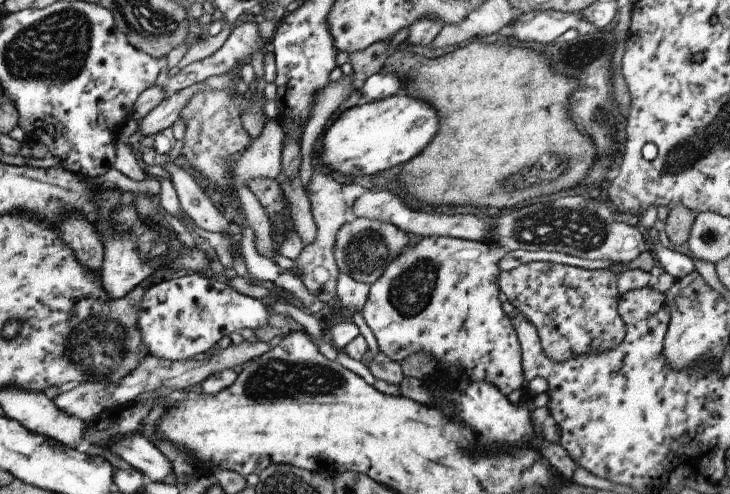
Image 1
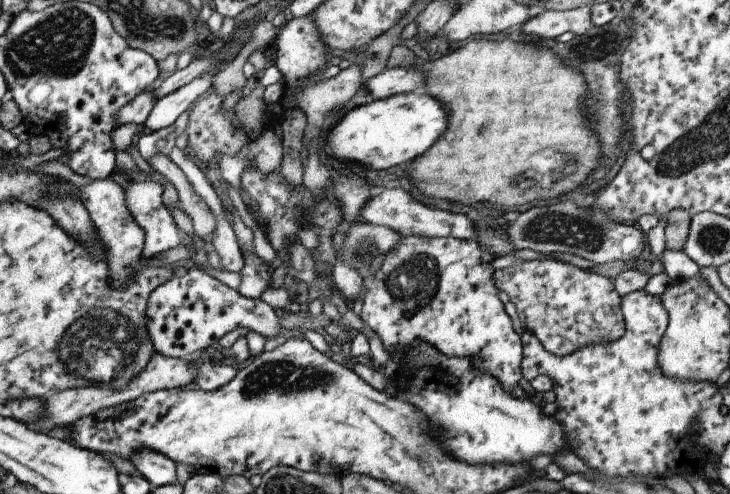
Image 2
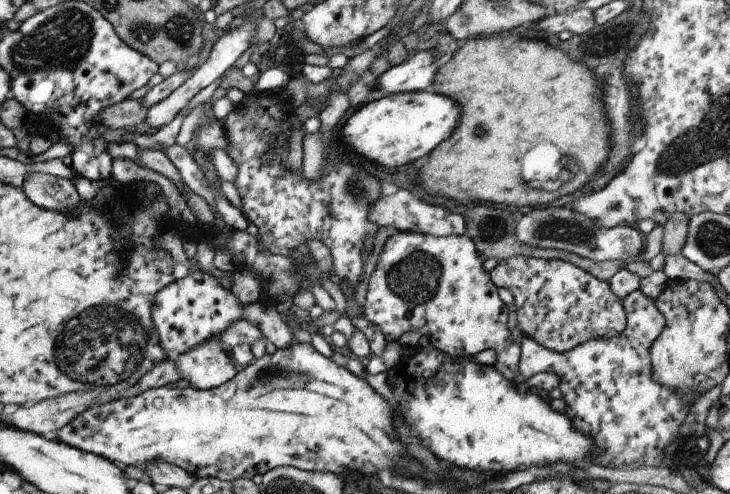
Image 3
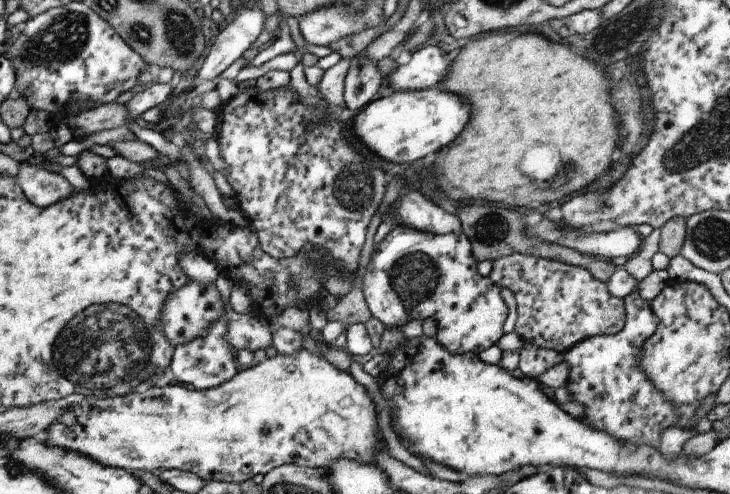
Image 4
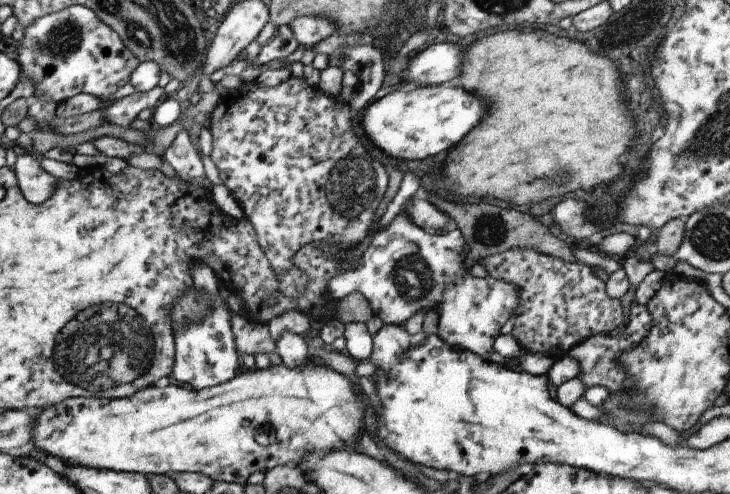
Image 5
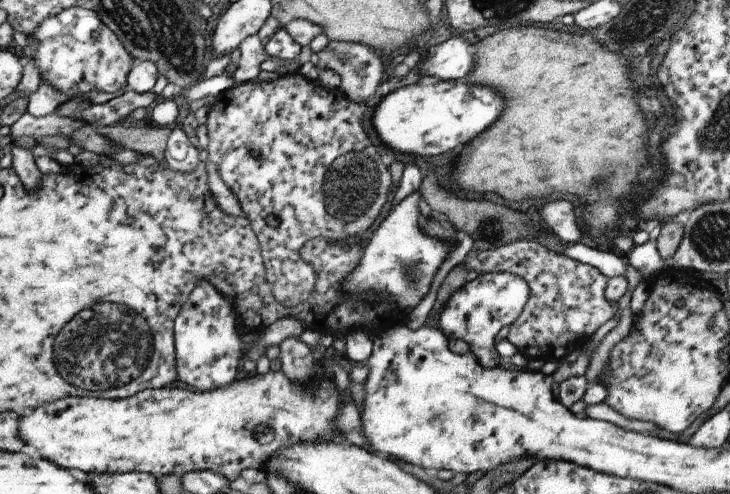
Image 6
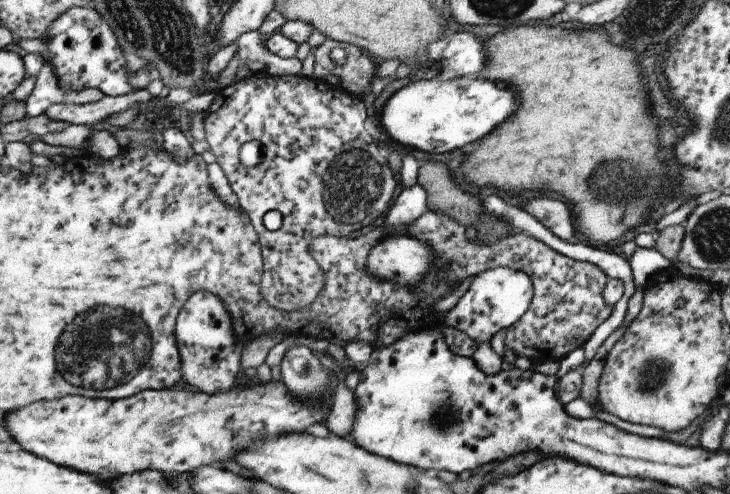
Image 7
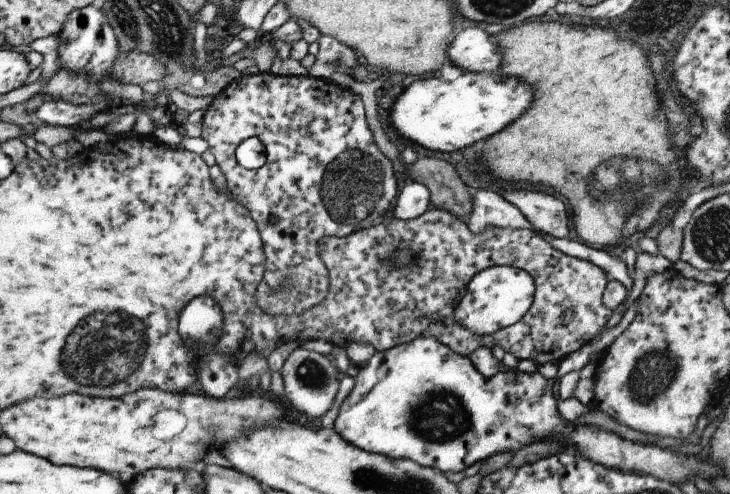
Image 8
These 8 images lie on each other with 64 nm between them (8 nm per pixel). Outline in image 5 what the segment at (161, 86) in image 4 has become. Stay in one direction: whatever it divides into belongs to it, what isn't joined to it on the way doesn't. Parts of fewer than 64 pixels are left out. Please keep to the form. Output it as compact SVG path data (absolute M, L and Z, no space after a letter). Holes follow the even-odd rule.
M156 85L152 90L141 93L133 93L122 99L118 99L115 104L100 109L110 124L117 124L126 129L134 129L132 121L146 109L156 108L160 98L165 96L164 88Z

